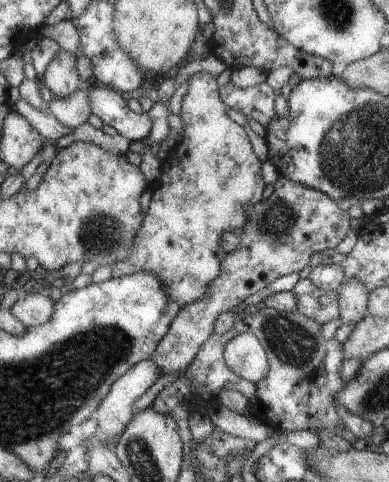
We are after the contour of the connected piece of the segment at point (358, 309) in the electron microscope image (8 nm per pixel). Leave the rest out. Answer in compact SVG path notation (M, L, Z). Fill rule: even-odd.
M356 276L346 277L338 292L339 319L344 324L359 324L367 315L369 293L366 286Z

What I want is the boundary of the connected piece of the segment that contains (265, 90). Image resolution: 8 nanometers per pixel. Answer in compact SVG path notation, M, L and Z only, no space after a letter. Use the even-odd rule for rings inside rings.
M230 81L226 86L219 88L218 94L227 108L232 108L254 119L264 128L268 128L270 122L278 118L274 108L277 96L266 81L246 88L238 88Z

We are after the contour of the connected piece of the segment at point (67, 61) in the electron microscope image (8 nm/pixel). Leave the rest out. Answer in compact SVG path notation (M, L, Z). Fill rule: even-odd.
M62 50L48 64L40 82L52 92L54 97L66 98L83 87L77 72L77 57Z

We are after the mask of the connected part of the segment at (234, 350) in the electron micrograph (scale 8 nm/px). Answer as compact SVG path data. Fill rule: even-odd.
M244 332L236 334L224 346L224 363L240 380L256 384L266 378L269 372L269 361L262 342L254 334Z

